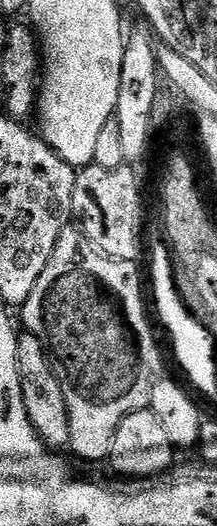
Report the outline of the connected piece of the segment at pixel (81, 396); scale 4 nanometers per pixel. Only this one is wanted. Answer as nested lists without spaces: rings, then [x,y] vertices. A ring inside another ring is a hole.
[[[67,227],[52,251],[52,259],[48,259],[48,267],[44,267],[44,275],[40,275],[40,279],[36,279],[36,287],[32,291],[32,295],[20,306],[22,321],[26,324],[23,326],[29,332],[41,334],[43,332],[42,325],[46,328],[44,344],[56,366],[56,372],[62,384],[62,394],[68,403],[68,427],[70,428],[68,449],[82,461],[105,462],[109,458],[112,451],[112,439],[116,439],[116,427],[120,427],[120,423],[124,423],[124,419],[128,419],[128,415],[141,409],[150,408],[150,396],[154,390],[154,382],[159,380],[161,374],[158,372],[162,369],[162,353],[158,350],[158,341],[154,338],[154,329],[150,326],[149,315],[146,314],[146,299],[148,303],[148,297],[147,294],[146,297],[142,294],[142,273],[137,269],[138,267],[133,261],[118,261],[103,253],[101,249],[93,245],[81,228]]]

